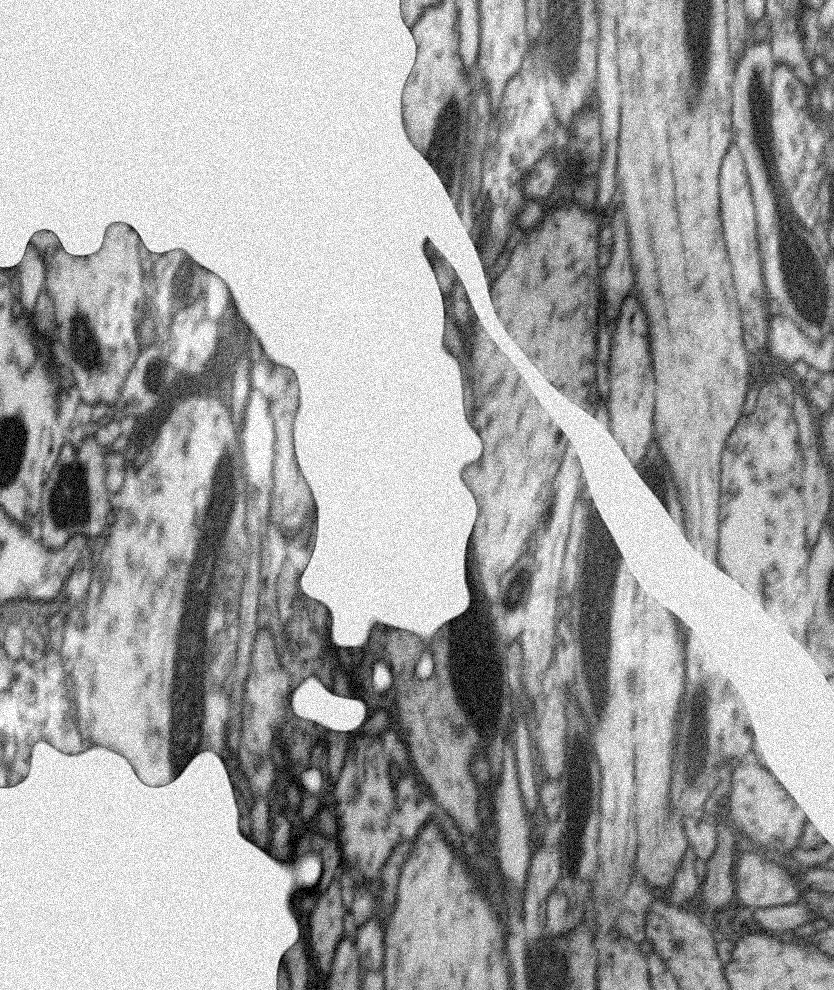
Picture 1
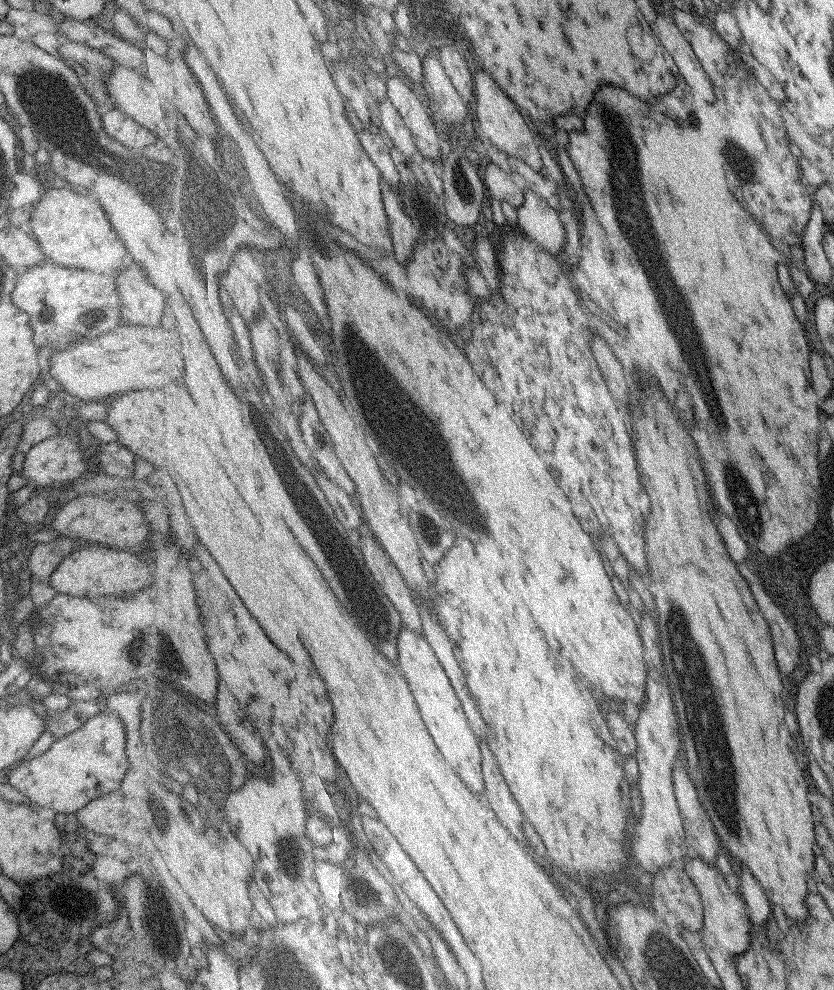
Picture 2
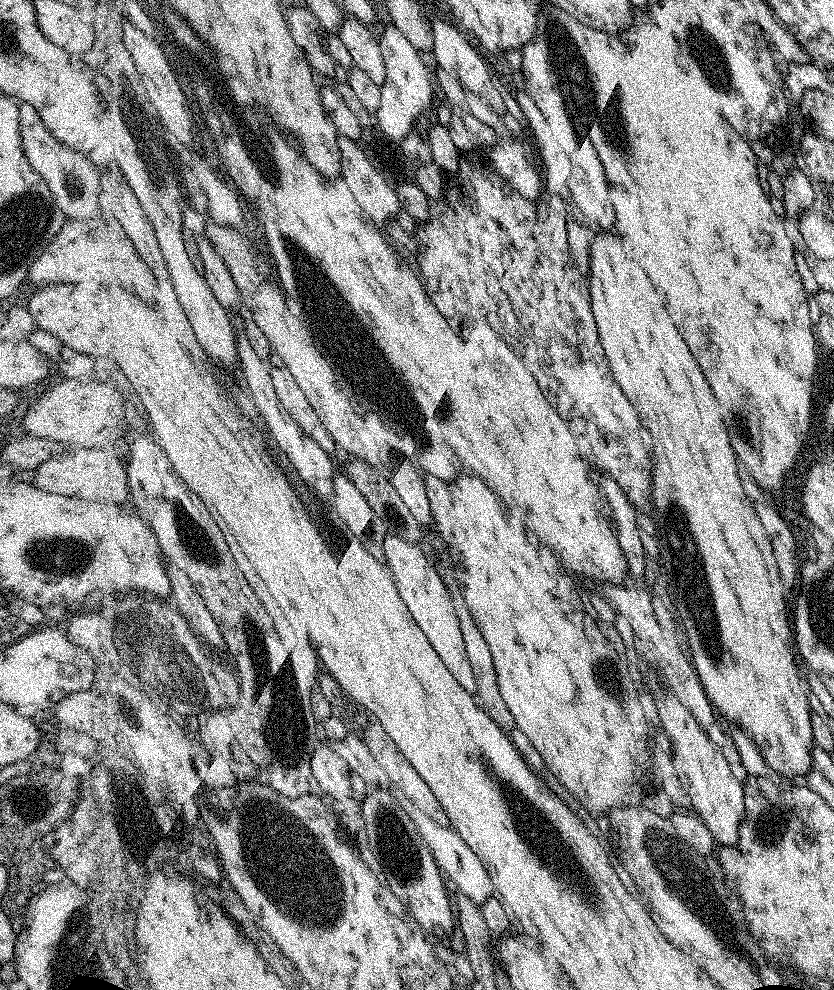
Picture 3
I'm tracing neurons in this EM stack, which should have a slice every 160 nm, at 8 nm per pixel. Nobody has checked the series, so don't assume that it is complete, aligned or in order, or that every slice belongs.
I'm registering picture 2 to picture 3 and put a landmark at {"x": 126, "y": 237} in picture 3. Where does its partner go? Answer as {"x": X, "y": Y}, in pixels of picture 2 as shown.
{"x": 185, "y": 334}

